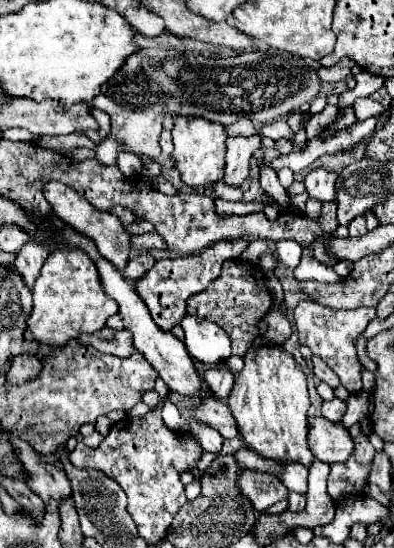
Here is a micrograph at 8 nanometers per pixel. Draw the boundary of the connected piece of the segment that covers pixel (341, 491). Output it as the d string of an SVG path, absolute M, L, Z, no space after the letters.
M366 434L354 440L354 452L344 462L344 466L330 466L328 494L334 502L346 496L364 496L364 486L370 476L370 466L376 450L368 442Z

